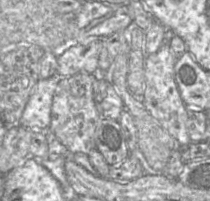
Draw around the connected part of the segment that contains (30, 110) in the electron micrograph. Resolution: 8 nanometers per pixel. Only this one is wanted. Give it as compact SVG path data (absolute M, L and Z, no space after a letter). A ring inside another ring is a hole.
M58 75L39 79L29 97L23 114L16 125L26 129L47 131L51 121L51 105L59 80Z

